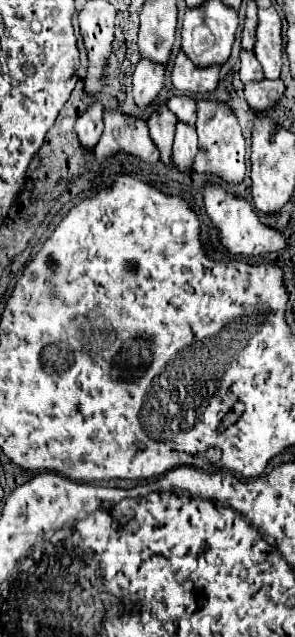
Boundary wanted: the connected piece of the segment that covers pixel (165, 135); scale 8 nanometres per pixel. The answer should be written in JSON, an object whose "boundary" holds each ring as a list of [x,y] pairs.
{"boundary":[[[166,101],[156,105],[156,109],[152,111],[152,115],[148,117],[148,127],[150,127],[150,135],[154,139],[154,143],[158,145],[160,153],[162,153],[162,161],[170,163],[170,155],[172,155],[172,141],[174,141],[174,113],[166,107]]]}

